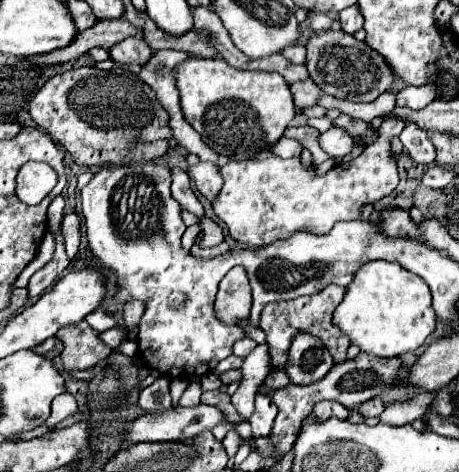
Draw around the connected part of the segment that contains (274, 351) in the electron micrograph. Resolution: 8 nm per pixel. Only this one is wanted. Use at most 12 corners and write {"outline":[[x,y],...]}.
{"outline":[[347,287],[269,303],[261,317],[271,369],[283,369],[297,333],[319,337],[335,363],[349,337],[333,325]]}

